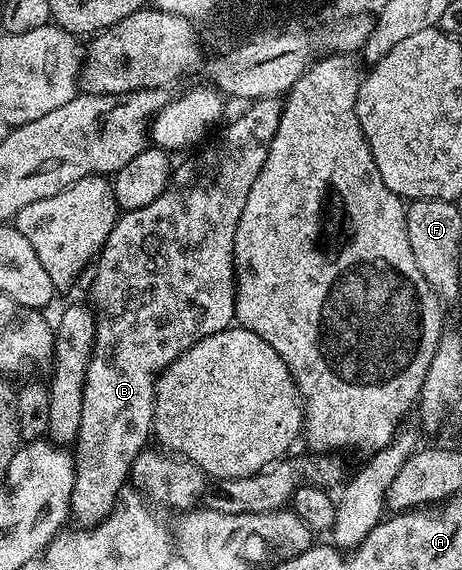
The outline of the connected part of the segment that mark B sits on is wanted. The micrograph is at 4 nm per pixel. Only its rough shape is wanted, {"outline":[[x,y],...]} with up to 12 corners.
{"outline":[[252,100],[94,265],[71,516],[115,511],[155,383],[235,320],[281,122]]}

